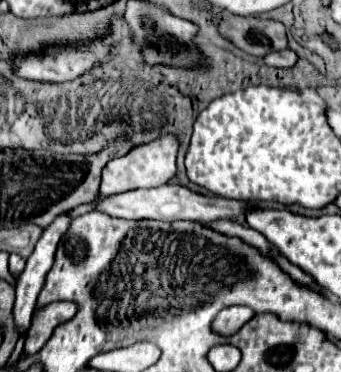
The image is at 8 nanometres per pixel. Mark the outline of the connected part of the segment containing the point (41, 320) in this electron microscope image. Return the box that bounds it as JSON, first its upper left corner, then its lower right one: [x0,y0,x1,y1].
[26,302,76,354]

